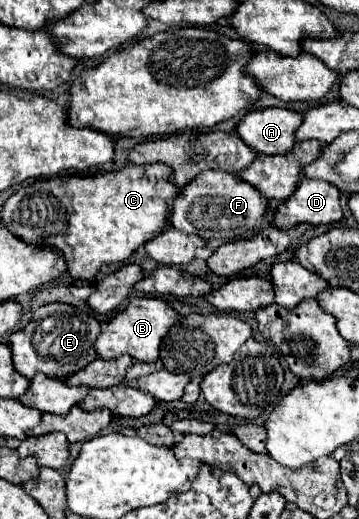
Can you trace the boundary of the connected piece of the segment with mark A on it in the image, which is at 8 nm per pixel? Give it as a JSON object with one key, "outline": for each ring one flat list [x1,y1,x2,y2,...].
{"outline":[[255,109,237,125,241,139,263,155,285,155,293,151,295,131,301,127,303,113,291,109]]}

